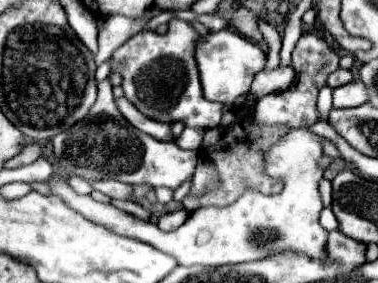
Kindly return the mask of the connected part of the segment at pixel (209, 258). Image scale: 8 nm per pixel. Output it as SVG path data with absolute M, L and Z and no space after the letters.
M308 126L292 130L266 152L266 170L270 177L283 181L282 192L274 196L266 196L258 190L246 190L230 206L224 208L208 206L192 212L188 220L178 230L172 232L164 232L152 220L148 222L140 220L124 210L114 208L112 204L96 202L92 196L80 196L72 190L72 186L66 180L58 176L52 176L46 184L50 186L52 194L62 198L70 208L86 216L90 222L102 224L120 236L146 242L162 250L164 254L174 256L182 266L194 266L194 264L226 266L226 264L252 262L288 248L304 252L312 258L320 258L324 254L324 244L328 238L328 232L318 222L320 212L324 208L318 194L318 182L322 178L322 170L316 166L318 158L324 154L322 140L324 138L314 134Z

